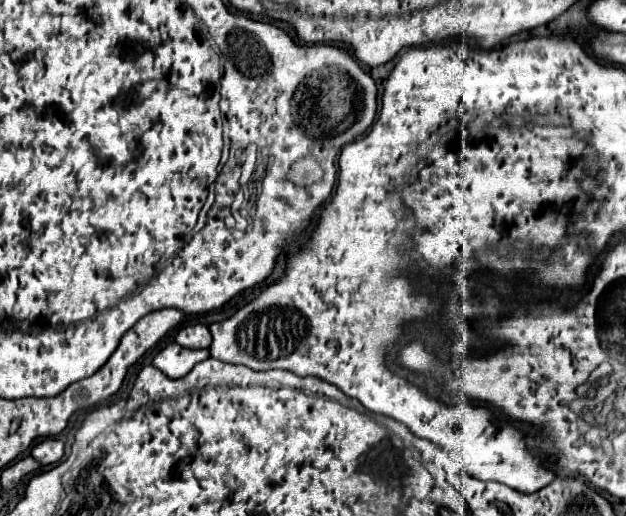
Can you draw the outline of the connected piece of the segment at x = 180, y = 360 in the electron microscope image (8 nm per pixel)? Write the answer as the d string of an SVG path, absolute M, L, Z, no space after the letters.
M176 343L166 345L152 361L156 369L160 369L170 379L180 379L192 371L192 367L204 359L208 359L208 349L182 349Z

